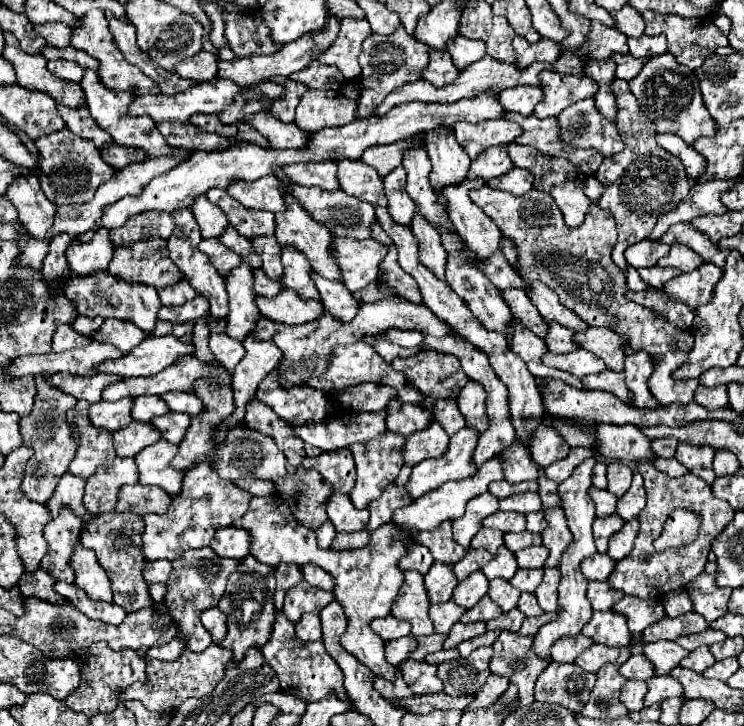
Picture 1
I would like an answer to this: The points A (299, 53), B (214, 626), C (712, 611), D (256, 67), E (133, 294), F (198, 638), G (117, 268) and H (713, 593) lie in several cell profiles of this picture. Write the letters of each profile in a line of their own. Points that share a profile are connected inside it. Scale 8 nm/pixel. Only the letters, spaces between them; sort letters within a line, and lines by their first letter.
A D
B
C H
E
F
G

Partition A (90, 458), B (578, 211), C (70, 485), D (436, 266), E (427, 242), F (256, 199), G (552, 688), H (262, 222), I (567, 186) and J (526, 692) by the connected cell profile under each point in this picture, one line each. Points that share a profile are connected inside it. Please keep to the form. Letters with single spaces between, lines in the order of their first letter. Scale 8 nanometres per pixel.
A
B I
C
D E
F
G
H
J

